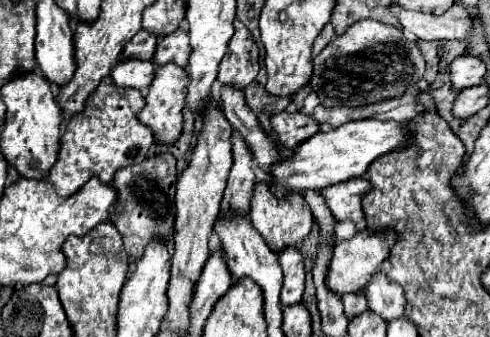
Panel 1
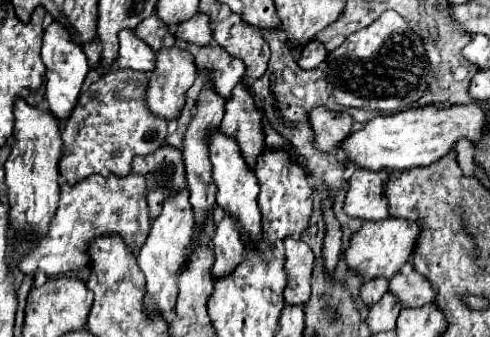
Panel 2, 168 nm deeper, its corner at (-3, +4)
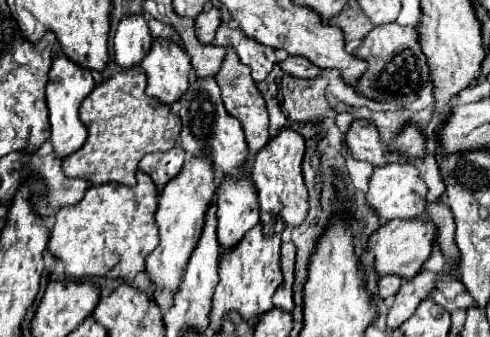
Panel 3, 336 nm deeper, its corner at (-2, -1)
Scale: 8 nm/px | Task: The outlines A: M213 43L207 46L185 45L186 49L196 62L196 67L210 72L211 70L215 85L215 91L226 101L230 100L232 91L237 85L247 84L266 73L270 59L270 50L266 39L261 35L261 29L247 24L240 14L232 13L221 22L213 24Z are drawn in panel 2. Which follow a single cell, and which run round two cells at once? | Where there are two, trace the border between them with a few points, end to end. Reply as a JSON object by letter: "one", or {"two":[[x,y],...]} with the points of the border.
{"A":{"two":[[212,43],[218,44],[242,62],[247,80]]}}

